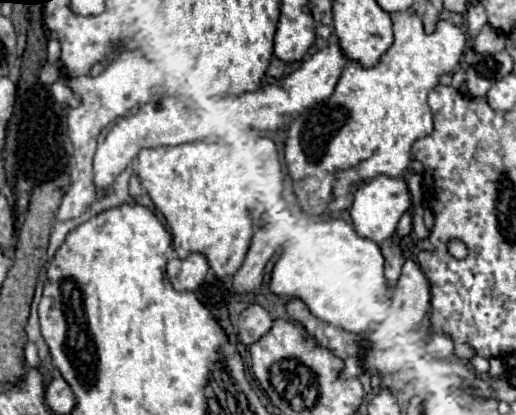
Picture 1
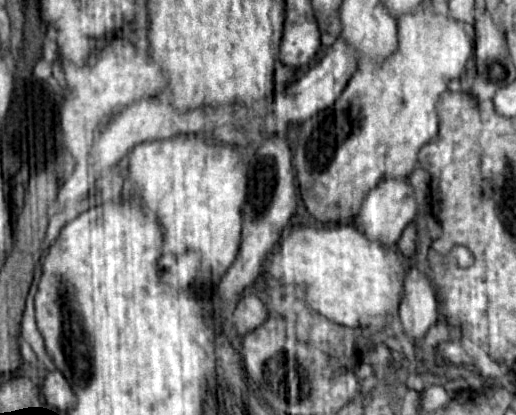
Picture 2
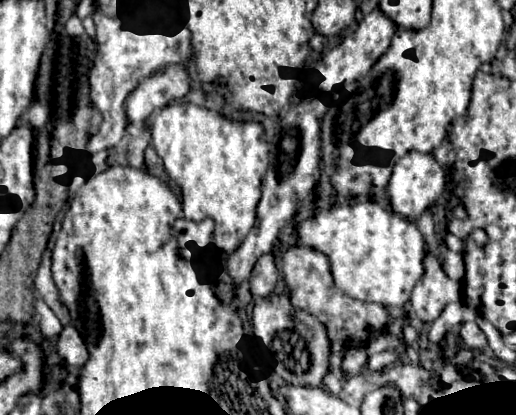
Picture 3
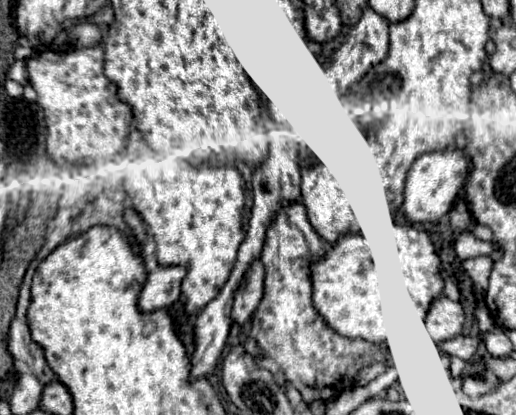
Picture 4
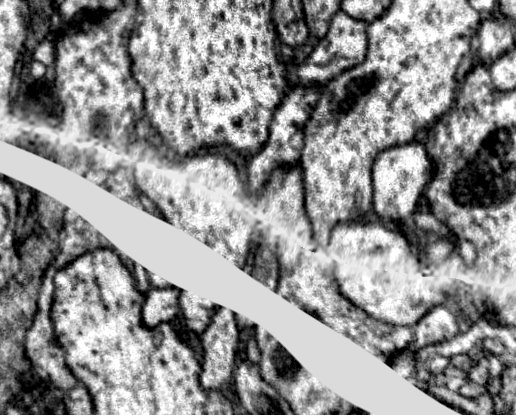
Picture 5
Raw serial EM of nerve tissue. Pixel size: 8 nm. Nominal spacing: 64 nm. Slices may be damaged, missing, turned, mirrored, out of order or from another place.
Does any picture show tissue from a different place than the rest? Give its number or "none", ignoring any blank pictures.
none

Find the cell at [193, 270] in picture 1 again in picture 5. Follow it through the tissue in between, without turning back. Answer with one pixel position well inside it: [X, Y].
[161, 306]

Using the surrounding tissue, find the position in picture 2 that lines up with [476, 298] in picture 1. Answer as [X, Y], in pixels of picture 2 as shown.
[481, 305]

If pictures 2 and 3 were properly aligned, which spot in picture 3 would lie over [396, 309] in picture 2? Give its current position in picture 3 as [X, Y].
[411, 287]

